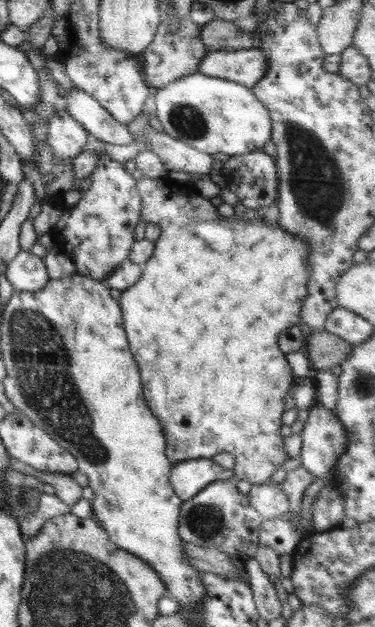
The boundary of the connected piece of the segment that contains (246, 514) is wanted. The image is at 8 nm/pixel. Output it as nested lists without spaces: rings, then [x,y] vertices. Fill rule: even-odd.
[[[218,480],[209,483],[209,486],[195,495],[192,499],[185,500],[181,507],[181,516],[179,518],[179,536],[187,543],[195,543],[199,547],[211,547],[221,553],[225,553],[232,560],[244,564],[247,560],[254,557],[254,553],[259,545],[259,530],[262,519],[257,511],[249,502],[248,495],[240,493],[233,480]]]

